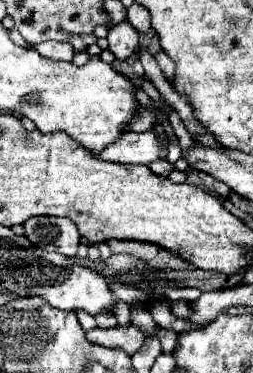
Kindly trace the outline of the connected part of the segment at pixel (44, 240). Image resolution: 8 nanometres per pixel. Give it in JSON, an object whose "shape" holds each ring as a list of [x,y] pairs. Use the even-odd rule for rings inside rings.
{"shape":[[[31,217],[23,223],[25,237],[39,245],[39,249],[55,251],[65,257],[77,255],[79,231],[75,223],[67,217]]]}

